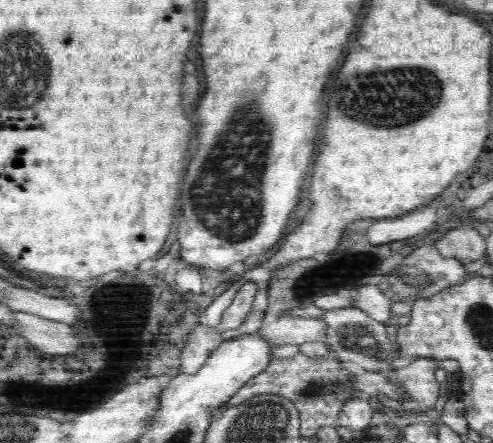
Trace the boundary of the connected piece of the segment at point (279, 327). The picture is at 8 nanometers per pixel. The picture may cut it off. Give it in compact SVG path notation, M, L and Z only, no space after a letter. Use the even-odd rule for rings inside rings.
M277 317L267 322L264 329L257 333L269 344L296 344L303 342L321 342L323 334L328 331L327 325L319 319Z

